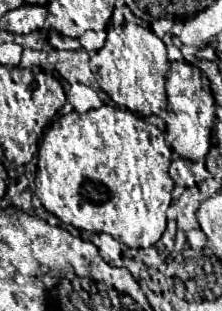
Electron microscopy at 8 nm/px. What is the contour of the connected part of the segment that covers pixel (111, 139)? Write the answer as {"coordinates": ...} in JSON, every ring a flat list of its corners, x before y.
{"coordinates":[[99,106,99,108,93,108,93,110,87,110,85,114,79,114,79,112,69,112,65,116,61,116,59,120,55,120,47,130,45,130,45,136,39,140,39,146,36,153,37,160,37,172,35,172,35,182,33,182,33,194,35,198,41,200,41,204,45,206,47,212,55,214,61,222,65,222,67,226,73,226,77,230,85,230,85,232,105,232,109,236,113,236,121,246,127,246,127,248,149,248,153,246,161,234,165,232,165,212,171,204,171,192,175,184,173,180,169,178,167,174,167,166,171,163,172,150,165,142,165,136,163,132,149,124,147,120,143,120,143,116,127,110,127,108,119,108,119,106]]}

